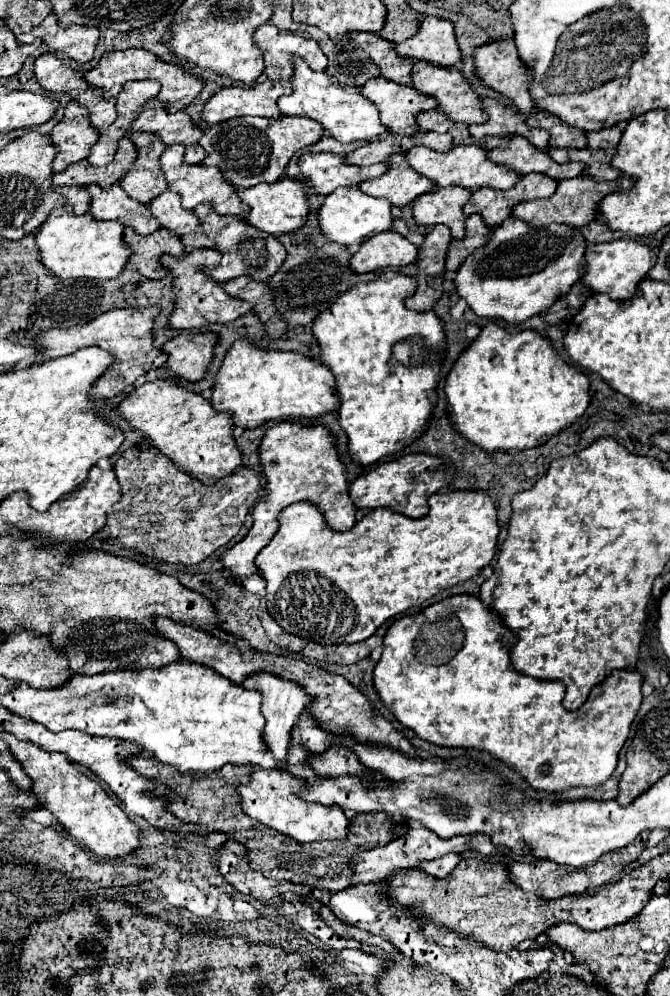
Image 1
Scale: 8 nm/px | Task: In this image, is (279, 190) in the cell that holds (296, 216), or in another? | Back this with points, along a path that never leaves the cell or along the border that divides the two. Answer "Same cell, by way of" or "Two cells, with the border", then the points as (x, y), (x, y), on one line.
Same cell, by way of (298, 205)

